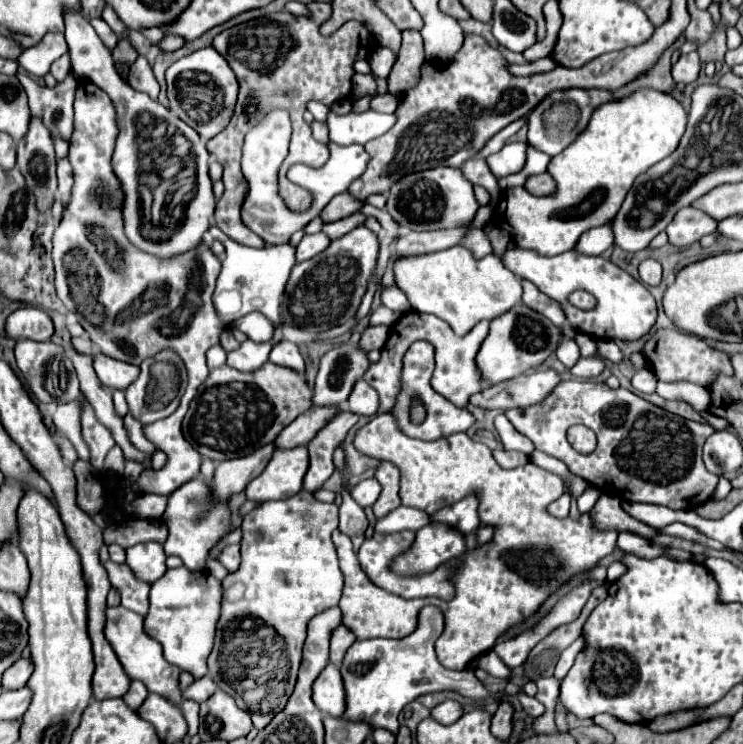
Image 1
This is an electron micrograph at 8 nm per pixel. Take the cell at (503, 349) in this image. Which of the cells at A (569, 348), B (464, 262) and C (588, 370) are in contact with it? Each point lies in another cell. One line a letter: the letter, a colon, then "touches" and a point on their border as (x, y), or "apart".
A: touches (556, 345)
B: touches (506, 311)
C: apart

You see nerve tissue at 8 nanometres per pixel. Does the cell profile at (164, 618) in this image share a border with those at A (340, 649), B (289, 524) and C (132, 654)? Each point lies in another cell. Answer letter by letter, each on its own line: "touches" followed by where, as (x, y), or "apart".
A: apart
B: touches (216, 626)
C: touches (160, 646)

